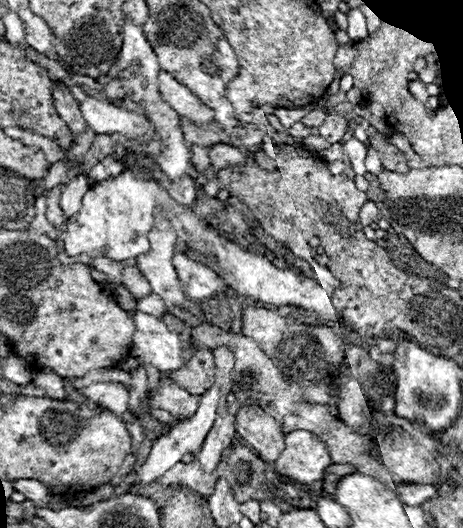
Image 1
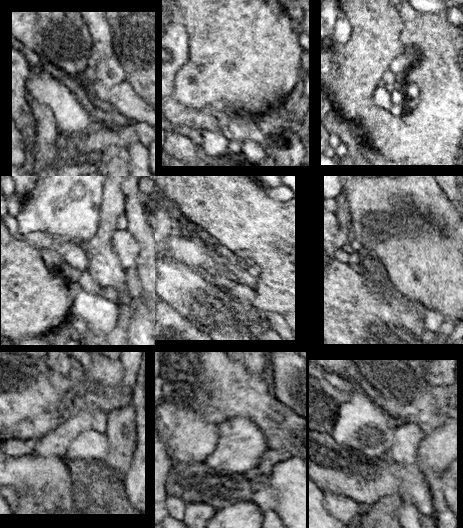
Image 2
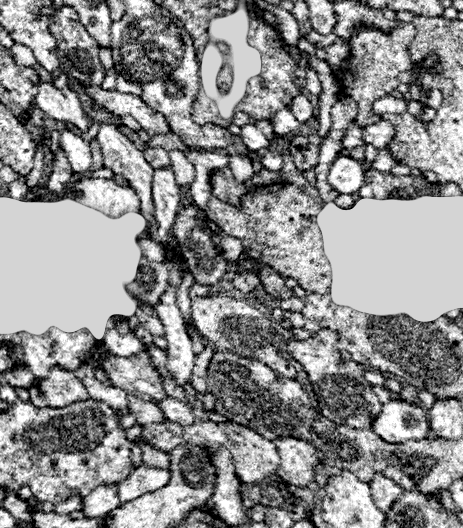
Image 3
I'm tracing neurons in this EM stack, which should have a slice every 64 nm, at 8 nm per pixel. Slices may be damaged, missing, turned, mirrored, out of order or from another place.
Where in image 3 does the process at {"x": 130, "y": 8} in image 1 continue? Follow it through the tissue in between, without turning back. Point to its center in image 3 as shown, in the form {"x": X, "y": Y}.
{"x": 116, "y": 1}

